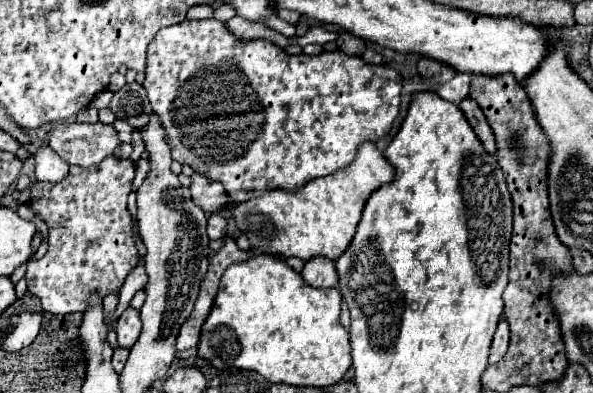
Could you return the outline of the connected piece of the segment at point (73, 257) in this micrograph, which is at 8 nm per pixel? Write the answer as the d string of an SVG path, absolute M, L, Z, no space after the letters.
M114 155L102 159L98 167L70 167L68 177L60 183L34 183L30 205L48 225L48 253L28 263L26 281L28 291L36 295L42 303L42 309L48 313L74 313L86 309L86 299L92 291L98 295L108 295L120 291L126 275L136 265L138 249L132 241L132 215L128 213L126 199L132 191L134 181L134 163L130 159L118 159Z

